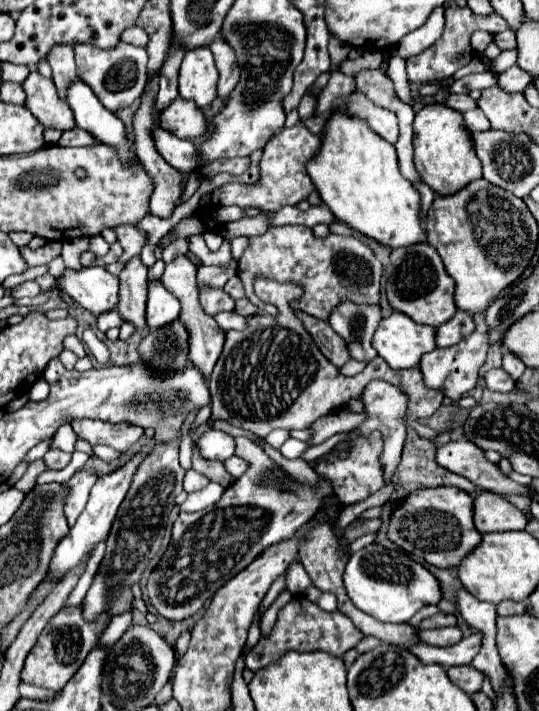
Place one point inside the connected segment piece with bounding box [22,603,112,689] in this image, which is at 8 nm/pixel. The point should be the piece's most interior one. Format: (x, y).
(62, 647)

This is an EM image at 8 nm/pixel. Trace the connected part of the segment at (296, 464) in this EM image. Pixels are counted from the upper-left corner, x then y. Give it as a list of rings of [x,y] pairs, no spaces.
[[[258,438],[255,443],[263,449],[269,457],[275,460],[281,468],[300,482],[308,485],[317,484],[318,474],[313,471],[312,467],[303,459],[286,459],[281,455],[279,450],[274,449],[263,438]]]

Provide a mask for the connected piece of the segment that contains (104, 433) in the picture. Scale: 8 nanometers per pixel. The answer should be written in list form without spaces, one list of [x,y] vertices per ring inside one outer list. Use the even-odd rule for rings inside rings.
[[[76,419],[76,423],[72,423],[72,429],[78,437],[90,441],[92,445],[104,443],[116,451],[126,451],[144,433],[142,427],[130,423],[104,423],[100,419]]]

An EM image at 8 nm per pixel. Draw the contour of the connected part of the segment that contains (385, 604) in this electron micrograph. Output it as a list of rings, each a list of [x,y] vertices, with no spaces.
[[[376,543],[350,555],[344,571],[344,585],[348,597],[360,611],[388,623],[408,623],[418,609],[440,601],[438,579],[428,569],[412,561],[404,551],[386,549]]]

